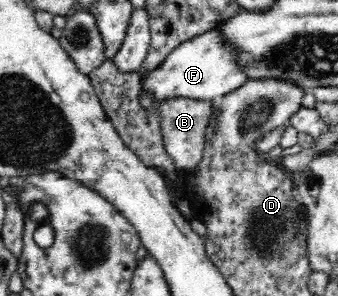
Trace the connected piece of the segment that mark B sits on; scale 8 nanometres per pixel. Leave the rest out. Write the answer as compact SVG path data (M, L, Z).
M176 99L160 104L159 110L166 151L176 161L176 167L194 168L201 159L205 136L210 131L210 120L214 118L215 101Z

